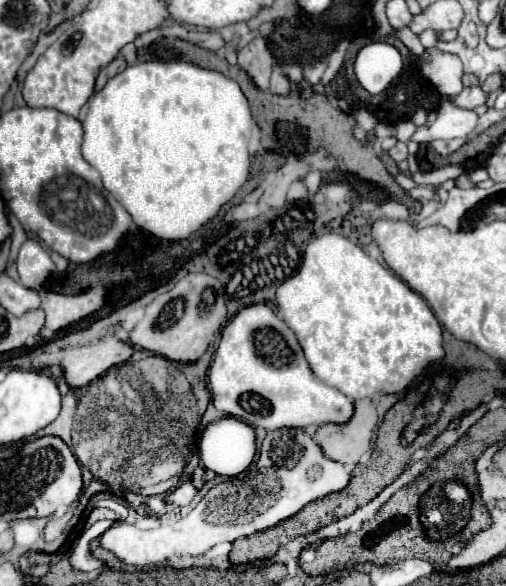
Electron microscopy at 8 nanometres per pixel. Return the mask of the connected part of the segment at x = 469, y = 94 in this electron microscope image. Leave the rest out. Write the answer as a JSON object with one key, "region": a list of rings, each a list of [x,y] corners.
{"region":[[[466,87],[462,93],[448,97],[448,101],[460,109],[478,109],[484,105],[486,97],[488,95],[480,87]]]}

